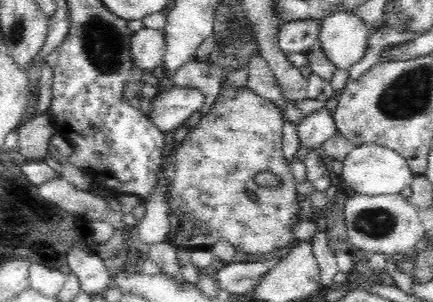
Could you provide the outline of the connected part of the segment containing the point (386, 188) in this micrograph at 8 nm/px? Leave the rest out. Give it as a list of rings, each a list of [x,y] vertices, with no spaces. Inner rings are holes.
[[[375,143],[355,147],[344,159],[344,167],[340,180],[344,180],[356,193],[364,195],[400,194],[406,187],[410,187],[414,177],[411,168],[397,151]]]

